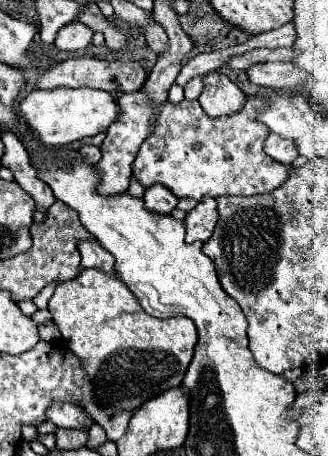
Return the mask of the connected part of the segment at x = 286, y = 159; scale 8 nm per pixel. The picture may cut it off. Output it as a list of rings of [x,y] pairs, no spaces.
[[[270,134],[264,142],[264,152],[274,158],[276,162],[284,164],[284,166],[290,166],[292,160],[298,156],[298,150],[294,146],[294,142],[288,142],[276,134]]]

